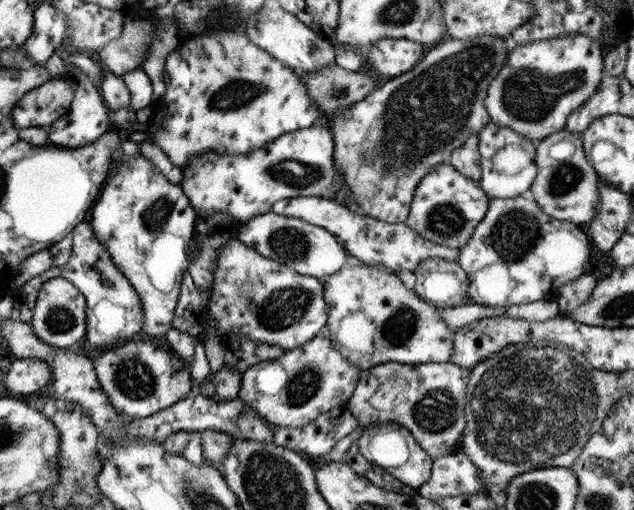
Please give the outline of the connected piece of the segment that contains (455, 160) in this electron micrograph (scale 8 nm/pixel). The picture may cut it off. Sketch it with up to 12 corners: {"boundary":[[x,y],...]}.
{"boundary":[[477,134],[450,154],[448,164],[460,175],[481,179]]}

